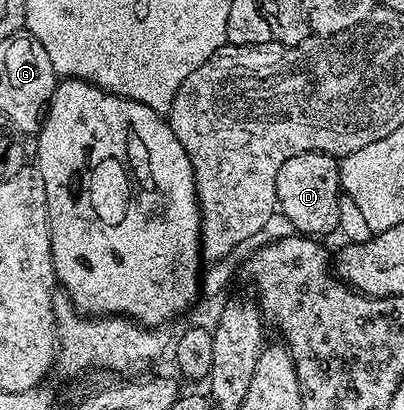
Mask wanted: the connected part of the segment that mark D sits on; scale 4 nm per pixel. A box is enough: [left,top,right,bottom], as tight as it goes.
[276,151,342,237]

